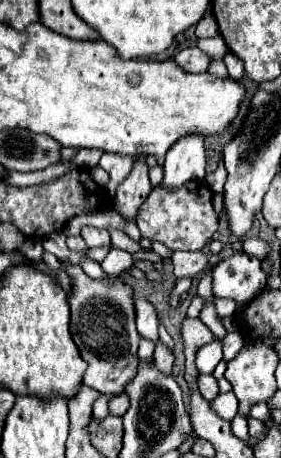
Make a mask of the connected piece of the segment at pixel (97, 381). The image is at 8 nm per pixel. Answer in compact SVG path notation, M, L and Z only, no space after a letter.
M63 263L65 271L73 279L73 293L69 295L71 305L71 335L81 351L81 357L87 361L87 371L83 383L93 387L99 393L119 395L125 385L137 373L137 347L139 333L135 329L135 309L133 293L121 279L113 281L95 281L89 279L81 267L71 267Z

